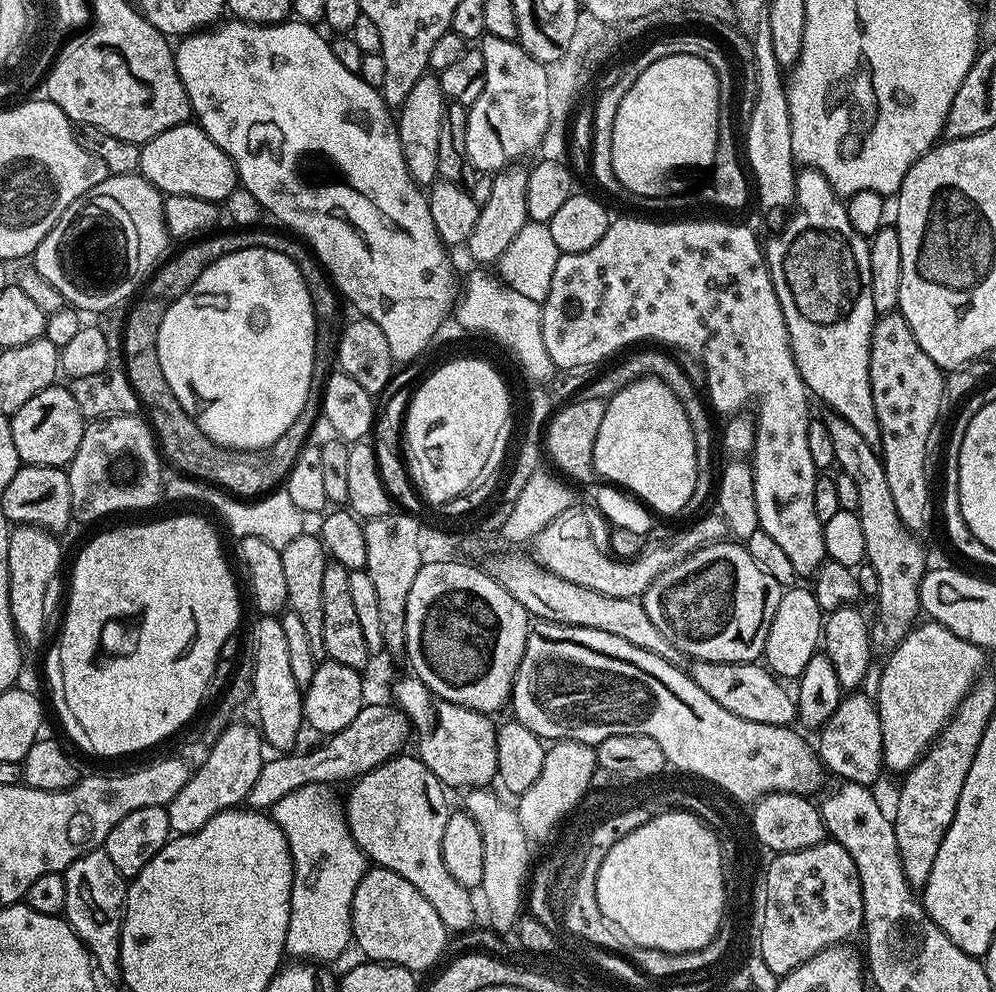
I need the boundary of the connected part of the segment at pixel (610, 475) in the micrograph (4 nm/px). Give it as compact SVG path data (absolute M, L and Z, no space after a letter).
M643 376L630 382L604 405L602 426L594 442L592 471L601 481L627 490L653 513L683 513L694 492L698 474L692 417L666 382Z

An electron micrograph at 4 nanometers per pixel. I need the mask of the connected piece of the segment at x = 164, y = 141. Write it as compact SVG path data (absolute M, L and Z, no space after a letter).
M195 122L174 126L143 145L140 149L139 175L149 180L161 194L190 194L190 198L206 198L217 202L225 200L238 187L238 177L232 159L218 146L214 146L211 138Z

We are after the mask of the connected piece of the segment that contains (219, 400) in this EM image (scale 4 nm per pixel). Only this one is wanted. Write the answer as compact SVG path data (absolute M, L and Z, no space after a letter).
M244 248L217 262L214 270L204 273L204 288L190 286L190 290L183 292L174 303L168 305L162 318L162 326L158 326L158 363L162 365L162 374L174 390L174 398L182 405L182 410L194 418L196 428L206 438L213 440L215 444L223 448L231 448L233 453L241 453L246 450L258 450L268 448L286 429L298 418L302 405L306 403L306 394L310 394L310 378L314 374L314 342L316 341L316 315L314 306L310 302L310 290L308 288L276 288L276 280L268 280L268 272L248 272L244 268Z

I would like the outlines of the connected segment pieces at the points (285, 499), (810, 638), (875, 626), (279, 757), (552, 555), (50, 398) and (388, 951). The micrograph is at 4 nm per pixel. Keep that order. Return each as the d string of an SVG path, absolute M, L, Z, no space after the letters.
M168 468L165 469L163 474L162 496L165 501L170 500L172 502L182 502L184 500L206 502L220 514L229 530L234 534L233 537L237 539L242 537L260 538L278 550L284 549L287 543L303 535L305 529L303 528L304 514L291 501L286 490L276 490L260 499L249 502L228 495L225 491L204 481L195 480L177 472L175 469Z
M789 587L781 595L764 647L763 663L769 672L780 678L799 678L802 670L806 670L806 662L810 662L822 644L822 610L818 606L818 598L811 587L800 587Z
M841 419L835 423L829 423L828 429L833 439L836 464L839 471L854 478L854 486L858 486L858 506L854 511L862 522L862 534L866 537L866 562L874 566L878 574L874 603L880 607L880 617L871 621L870 640L873 645L881 644L884 650L891 650L912 631L915 616L921 611L919 584L929 567L926 548L916 541L919 539L904 525L902 518L898 518L898 509L894 507L894 498L886 483L883 459L854 426Z
M365 703L360 709L358 718L350 722L341 732L335 732L317 746L313 752L295 754L276 754L265 759L262 770L258 770L258 778L254 786L250 786L247 807L253 810L271 810L279 800L286 798L294 790L307 784L323 784L332 786L335 780L351 782L364 772L373 772L387 760L399 756L405 751L404 743L409 743L413 735L408 715L399 708L388 704Z
M573 502L569 508L562 510L562 514L558 514L558 518L554 518L554 522L550 522L550 526L546 526L546 530L542 530L535 536L535 538L533 538L530 542L530 548L532 548L530 549L530 555L537 564L541 564L546 570L550 570L554 574L558 574L558 578L566 578L566 582L574 582L578 586L586 586L586 590L598 590L598 594L610 594L610 598L640 598L643 597L644 591L646 591L646 589L650 586L650 582L654 578L658 578L658 574L662 574L662 570L666 570L670 566L674 566L678 562L682 562L682 558L686 558L694 550L698 550L707 544L717 544L718 541L723 540L728 536L728 527L724 525L724 519L721 518L719 514L711 515L712 516L704 516L701 520L694 521L689 528L680 528L677 532L670 533L665 540L660 540L657 544L652 544L649 548L642 549L641 552L633 558L633 560L619 560L618 557L611 556L611 554L604 549L604 535L607 534L608 530L610 531L610 524L605 520L599 509L593 507L593 505L588 502L583 502L583 504L580 504L580 502Z
M53 386L42 390L42 394L34 394L34 398L30 398L30 402L10 418L14 450L18 450L21 465L67 469L74 454L78 454L86 421L78 410L78 402L74 402L71 387L60 387Z
M372 866L365 872L362 882L358 882L352 903L352 939L355 947L360 947L368 955L365 957L369 961L397 964L409 968L413 974L421 974L427 968L435 969L441 963L440 955L448 944L448 936L450 930L442 918L438 918L438 910L434 910L434 906L430 906L430 902L426 902L426 898L422 898L422 894L418 894L418 890L410 886L406 878L402 878L402 874L394 874L394 870L389 868Z

